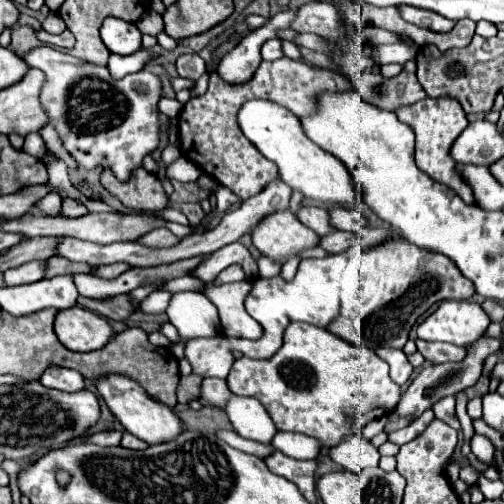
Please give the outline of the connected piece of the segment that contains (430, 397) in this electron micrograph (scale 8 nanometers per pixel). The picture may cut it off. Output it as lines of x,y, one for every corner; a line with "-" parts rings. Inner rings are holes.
482,336
476,342
468,344
466,350
466,358
460,362
444,362
444,364
432,364
428,368
424,368
408,386
408,390
402,394
398,406
394,408
394,412
404,414
404,416
420,416
424,410
430,410
438,400
442,400
444,396
454,396
470,386
474,386
482,374
482,364
490,354
496,354
500,346
500,338
492,338
492,336

